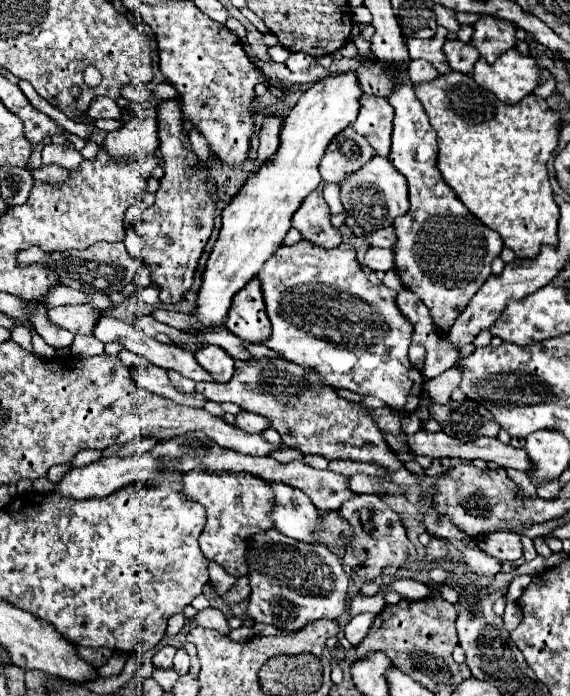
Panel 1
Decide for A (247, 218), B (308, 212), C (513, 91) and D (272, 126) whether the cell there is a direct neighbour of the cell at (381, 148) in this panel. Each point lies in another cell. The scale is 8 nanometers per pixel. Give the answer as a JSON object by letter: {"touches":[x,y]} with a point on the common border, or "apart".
{"A":{"touches":[358,111]},"B":"apart","C":"apart","D":"apart"}

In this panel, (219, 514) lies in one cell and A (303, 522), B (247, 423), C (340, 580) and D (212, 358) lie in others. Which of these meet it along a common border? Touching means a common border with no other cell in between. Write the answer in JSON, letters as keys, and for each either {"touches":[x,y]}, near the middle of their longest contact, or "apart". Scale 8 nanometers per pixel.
{"A":{"touches":[272,504]},"B":"apart","C":{"touches":[244,546]},"D":"apart"}

